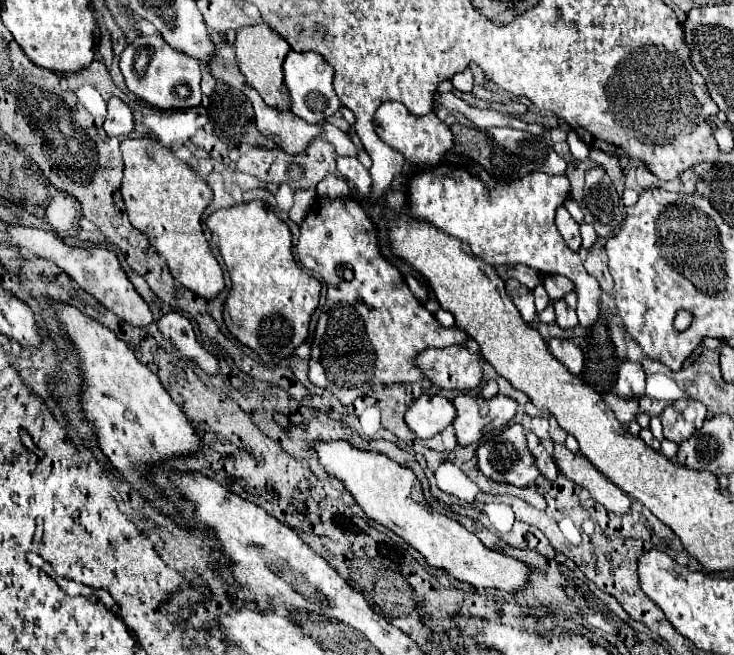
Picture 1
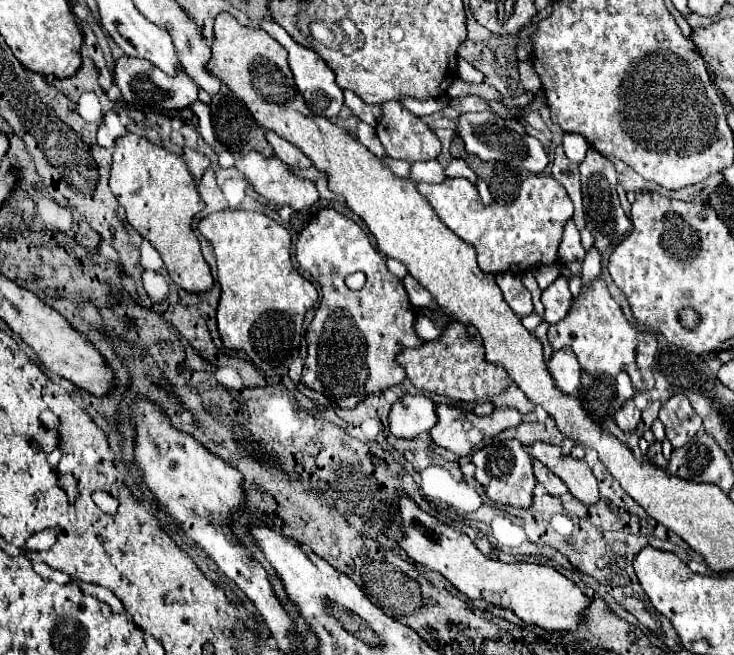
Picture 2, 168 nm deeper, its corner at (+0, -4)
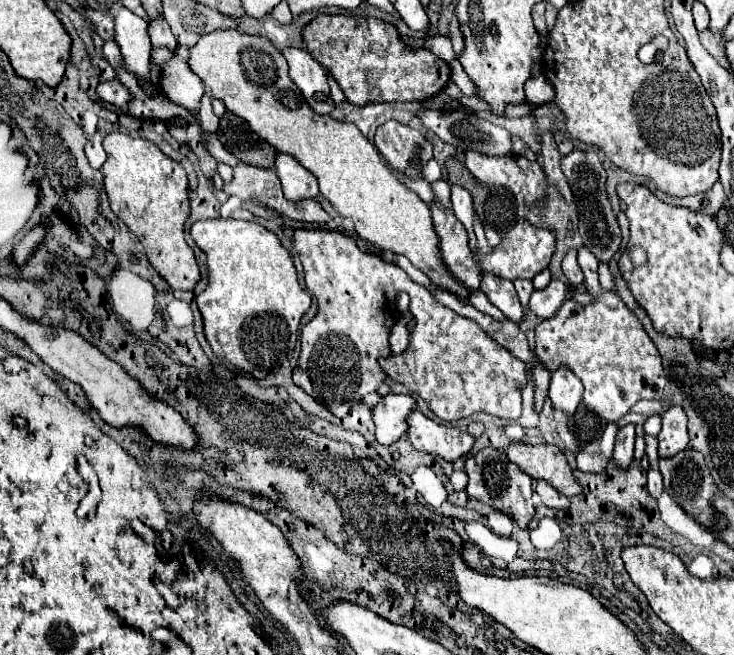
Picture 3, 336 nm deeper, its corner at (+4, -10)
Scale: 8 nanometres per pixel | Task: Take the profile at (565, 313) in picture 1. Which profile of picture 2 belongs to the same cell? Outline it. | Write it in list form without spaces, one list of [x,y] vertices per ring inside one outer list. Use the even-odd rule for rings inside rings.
[[[560,275],[548,289],[544,289],[542,291],[542,303],[546,307],[544,321],[556,323],[562,317],[566,317],[568,315],[568,305],[572,303],[572,295],[570,295],[570,289],[568,289],[568,279]]]

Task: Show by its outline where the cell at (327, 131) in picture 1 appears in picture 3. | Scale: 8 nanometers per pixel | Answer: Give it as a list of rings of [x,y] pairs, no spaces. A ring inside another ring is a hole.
[[[430,159],[430,161],[422,167],[422,177],[424,177],[428,183],[440,179],[440,165],[438,165],[434,159]]]

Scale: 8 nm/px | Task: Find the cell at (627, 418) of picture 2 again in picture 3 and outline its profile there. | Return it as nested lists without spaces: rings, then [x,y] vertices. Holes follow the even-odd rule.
[[[624,425],[616,435],[614,445],[614,461],[620,467],[628,467],[634,453],[634,425]]]

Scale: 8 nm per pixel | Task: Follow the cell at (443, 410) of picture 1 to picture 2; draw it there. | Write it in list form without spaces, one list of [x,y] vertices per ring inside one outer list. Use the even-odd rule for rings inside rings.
[[[404,395],[392,405],[388,423],[392,435],[414,439],[436,425],[434,403],[426,395]]]

